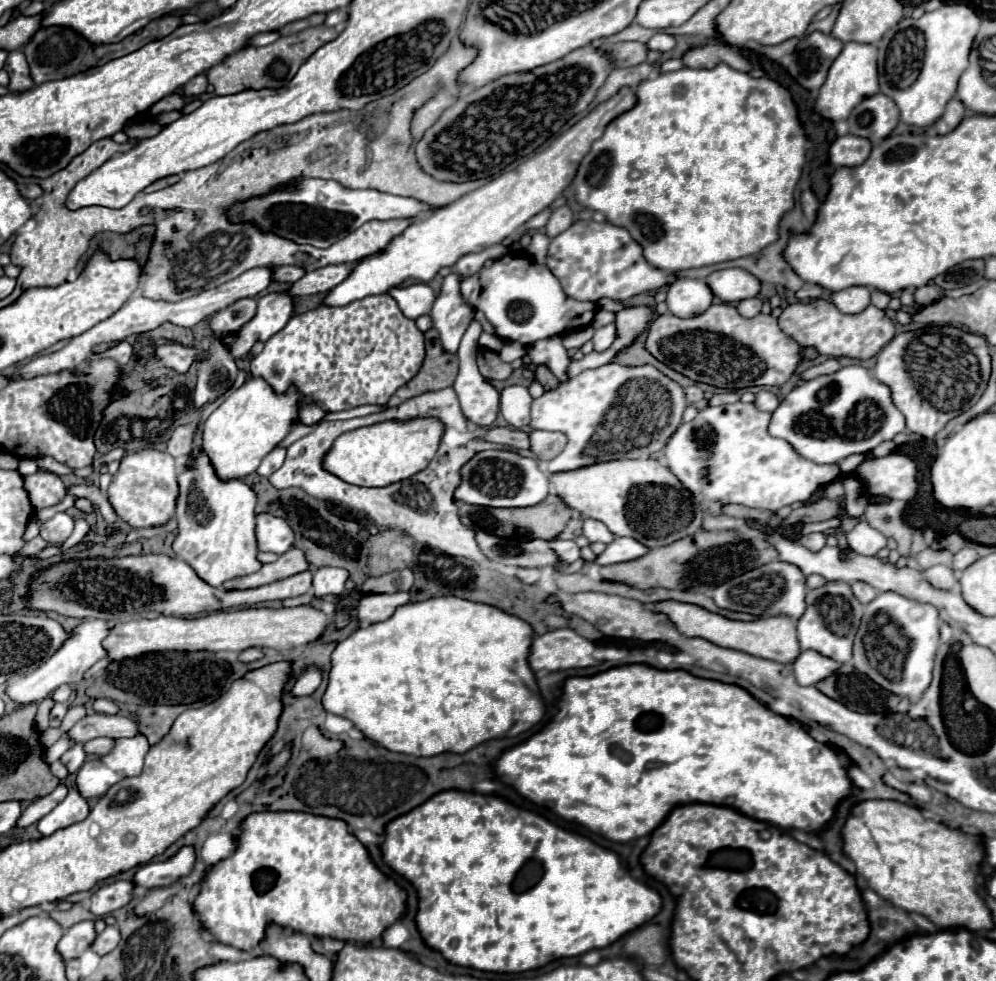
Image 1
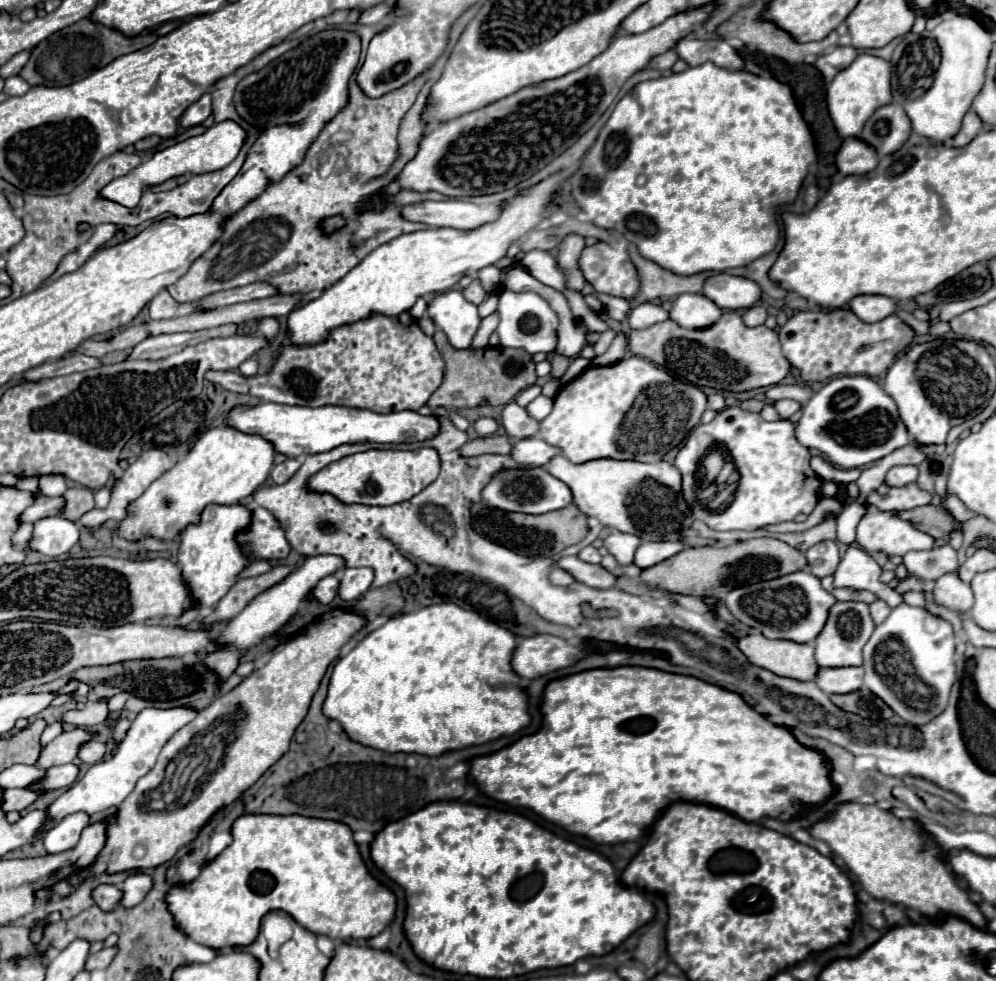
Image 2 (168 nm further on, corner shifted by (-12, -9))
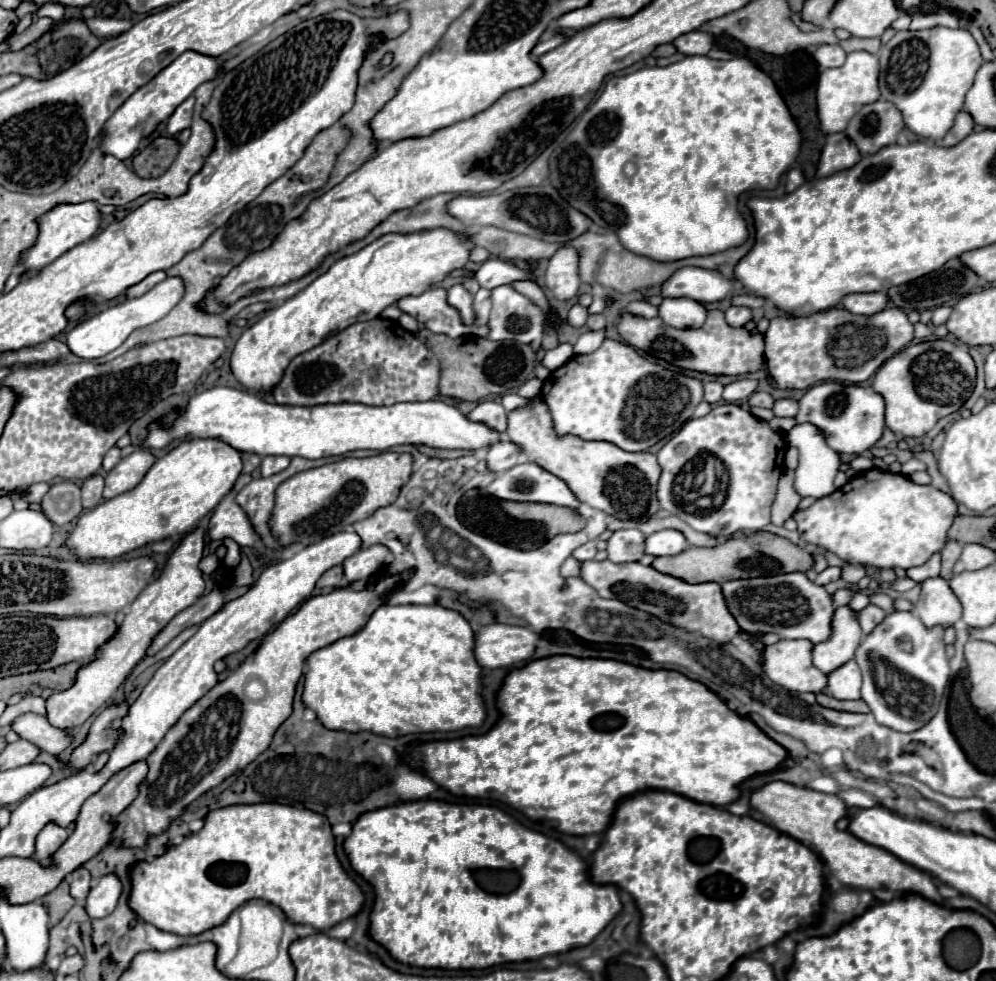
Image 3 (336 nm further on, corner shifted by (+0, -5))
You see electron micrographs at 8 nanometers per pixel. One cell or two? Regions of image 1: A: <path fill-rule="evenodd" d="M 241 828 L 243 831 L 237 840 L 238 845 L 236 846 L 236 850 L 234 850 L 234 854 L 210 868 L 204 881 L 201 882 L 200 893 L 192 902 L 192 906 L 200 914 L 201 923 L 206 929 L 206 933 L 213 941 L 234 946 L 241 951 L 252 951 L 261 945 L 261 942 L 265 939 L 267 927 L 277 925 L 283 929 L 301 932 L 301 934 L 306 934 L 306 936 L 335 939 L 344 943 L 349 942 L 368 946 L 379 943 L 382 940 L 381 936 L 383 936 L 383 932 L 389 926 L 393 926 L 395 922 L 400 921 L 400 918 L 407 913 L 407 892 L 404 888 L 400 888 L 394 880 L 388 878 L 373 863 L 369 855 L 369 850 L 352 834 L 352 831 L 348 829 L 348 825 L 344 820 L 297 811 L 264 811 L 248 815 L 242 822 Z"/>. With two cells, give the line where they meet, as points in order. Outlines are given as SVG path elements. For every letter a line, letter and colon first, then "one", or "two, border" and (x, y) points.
A: one

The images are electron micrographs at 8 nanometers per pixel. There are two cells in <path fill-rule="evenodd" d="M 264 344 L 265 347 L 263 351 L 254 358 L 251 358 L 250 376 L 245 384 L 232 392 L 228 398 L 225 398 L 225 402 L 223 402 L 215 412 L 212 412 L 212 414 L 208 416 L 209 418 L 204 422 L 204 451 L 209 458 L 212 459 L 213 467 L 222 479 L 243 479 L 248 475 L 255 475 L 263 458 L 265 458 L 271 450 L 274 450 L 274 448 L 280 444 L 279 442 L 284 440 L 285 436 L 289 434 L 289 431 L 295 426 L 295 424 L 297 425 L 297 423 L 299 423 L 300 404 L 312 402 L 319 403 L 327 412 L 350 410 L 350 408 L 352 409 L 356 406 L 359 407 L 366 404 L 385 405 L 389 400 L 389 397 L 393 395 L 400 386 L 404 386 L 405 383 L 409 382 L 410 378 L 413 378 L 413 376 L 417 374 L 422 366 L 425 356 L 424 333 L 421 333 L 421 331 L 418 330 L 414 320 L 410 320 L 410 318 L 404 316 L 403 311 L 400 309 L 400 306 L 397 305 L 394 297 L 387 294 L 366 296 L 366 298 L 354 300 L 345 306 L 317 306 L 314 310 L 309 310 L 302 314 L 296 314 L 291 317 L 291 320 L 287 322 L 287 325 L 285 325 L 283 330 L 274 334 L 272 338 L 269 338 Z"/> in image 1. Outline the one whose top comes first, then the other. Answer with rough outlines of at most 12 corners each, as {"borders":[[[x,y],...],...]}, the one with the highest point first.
{"borders":[[[394,297],[296,314],[251,358],[327,412],[385,405],[424,333]],[[250,375],[204,422],[222,479],[255,475],[312,402]]]}

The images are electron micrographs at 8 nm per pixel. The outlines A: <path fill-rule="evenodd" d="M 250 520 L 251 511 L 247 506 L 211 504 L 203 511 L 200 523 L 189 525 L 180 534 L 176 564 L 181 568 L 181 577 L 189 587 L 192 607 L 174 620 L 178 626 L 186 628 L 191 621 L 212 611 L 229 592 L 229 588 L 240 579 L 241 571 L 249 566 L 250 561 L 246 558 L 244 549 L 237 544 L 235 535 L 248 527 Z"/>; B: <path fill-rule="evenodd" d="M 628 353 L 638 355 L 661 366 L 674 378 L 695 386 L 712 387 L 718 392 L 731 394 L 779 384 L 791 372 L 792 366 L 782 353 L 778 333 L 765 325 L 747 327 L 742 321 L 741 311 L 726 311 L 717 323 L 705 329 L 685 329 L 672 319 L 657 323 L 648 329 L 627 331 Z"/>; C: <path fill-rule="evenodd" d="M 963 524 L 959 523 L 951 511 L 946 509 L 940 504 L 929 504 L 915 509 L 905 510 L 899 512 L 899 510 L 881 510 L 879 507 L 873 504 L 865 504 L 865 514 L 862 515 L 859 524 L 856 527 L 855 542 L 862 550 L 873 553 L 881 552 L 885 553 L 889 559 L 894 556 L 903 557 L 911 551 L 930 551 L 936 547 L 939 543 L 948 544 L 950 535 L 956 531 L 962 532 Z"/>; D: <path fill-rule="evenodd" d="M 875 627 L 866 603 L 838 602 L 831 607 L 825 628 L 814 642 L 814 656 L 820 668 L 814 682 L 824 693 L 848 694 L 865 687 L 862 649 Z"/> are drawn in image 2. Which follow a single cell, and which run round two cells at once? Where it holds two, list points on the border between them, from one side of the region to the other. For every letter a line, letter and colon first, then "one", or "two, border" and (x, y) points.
A: one
B: one
C: two, border (900, 512), (899, 514), (903, 518), (910, 520), (921, 530), (928, 532), (937, 542)
D: two, border (861, 666), (849, 665), (820, 668)

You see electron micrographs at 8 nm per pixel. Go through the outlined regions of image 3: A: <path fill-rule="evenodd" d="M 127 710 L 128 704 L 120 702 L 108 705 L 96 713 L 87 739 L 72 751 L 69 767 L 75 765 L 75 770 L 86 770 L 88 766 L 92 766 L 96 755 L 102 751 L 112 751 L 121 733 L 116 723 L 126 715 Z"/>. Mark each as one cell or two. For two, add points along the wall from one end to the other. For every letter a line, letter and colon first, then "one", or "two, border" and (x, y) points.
A: one

